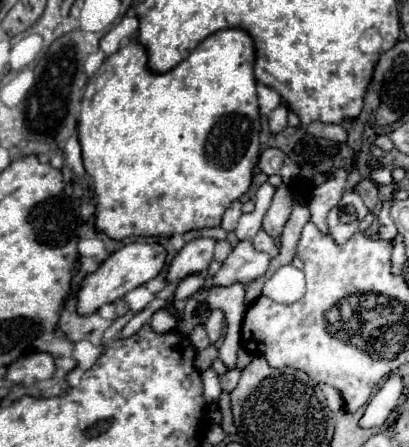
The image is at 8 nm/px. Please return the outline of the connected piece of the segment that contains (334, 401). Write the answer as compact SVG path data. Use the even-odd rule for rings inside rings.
M320 384L320 390L324 392L324 398L326 398L330 410L336 412L336 410L342 408L342 396L340 396L340 392L336 388L332 388L328 384Z

